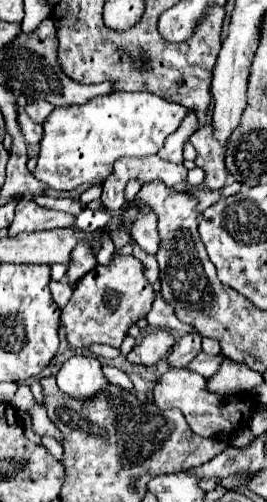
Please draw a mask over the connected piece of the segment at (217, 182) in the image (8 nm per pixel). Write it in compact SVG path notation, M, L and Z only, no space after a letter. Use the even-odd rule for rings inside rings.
M202 125L192 137L190 143L197 151L195 164L206 171L204 185L210 190L219 190L226 183L226 169L224 164L225 149L212 137L212 125Z

